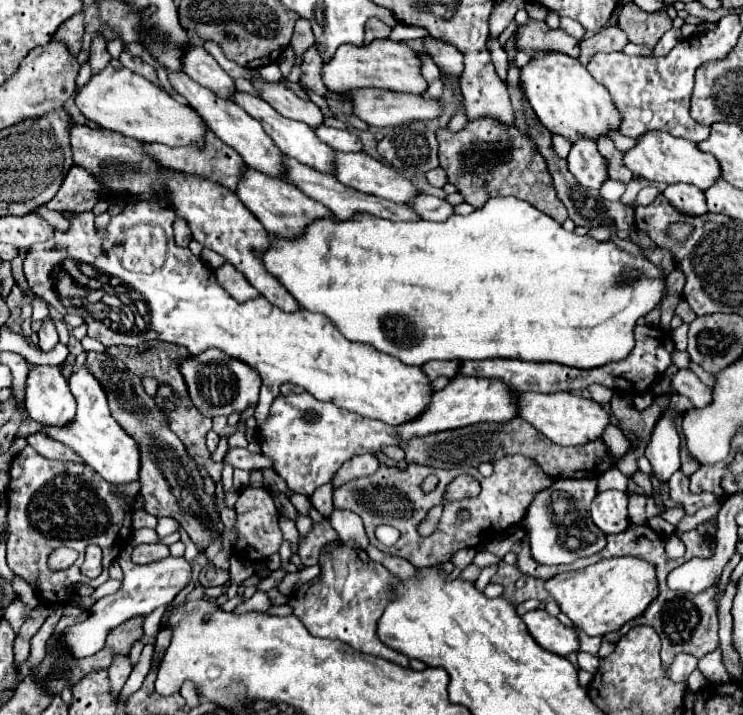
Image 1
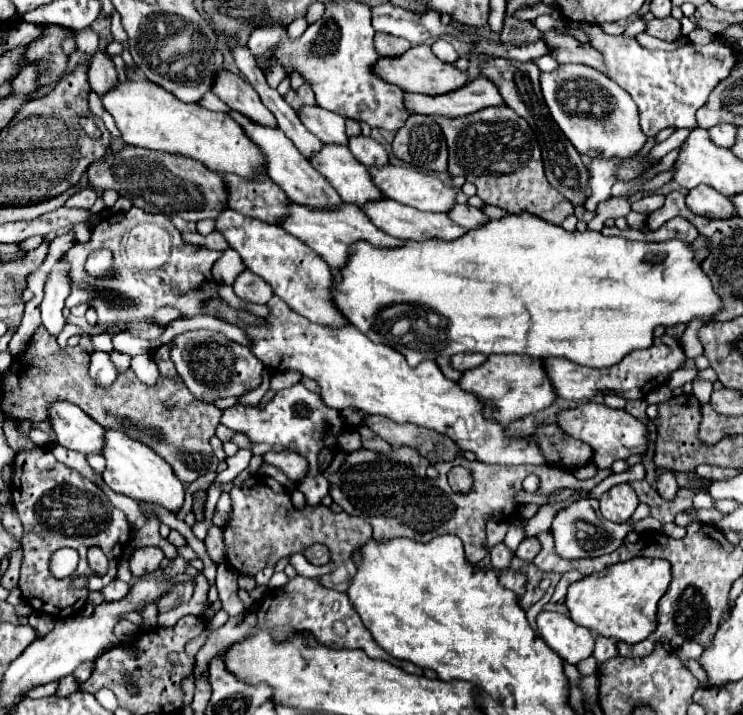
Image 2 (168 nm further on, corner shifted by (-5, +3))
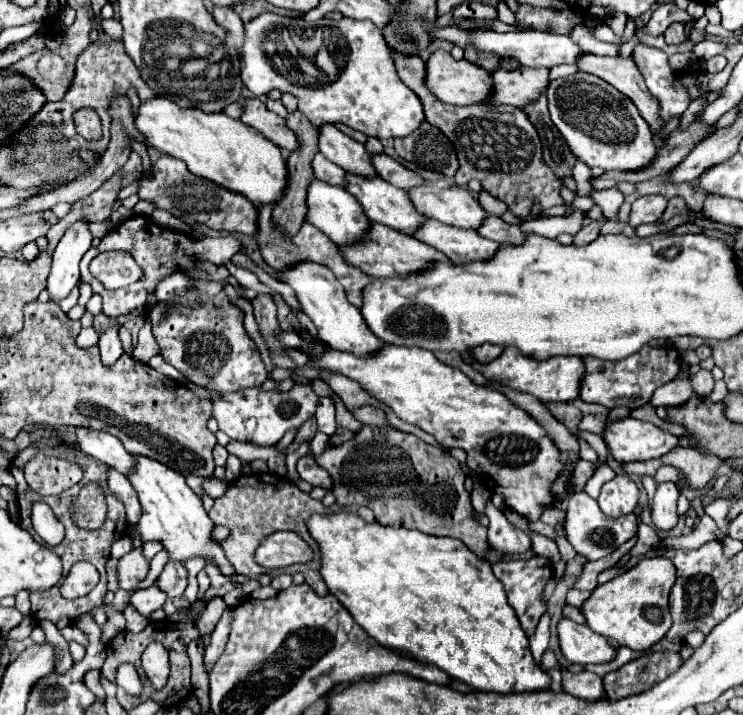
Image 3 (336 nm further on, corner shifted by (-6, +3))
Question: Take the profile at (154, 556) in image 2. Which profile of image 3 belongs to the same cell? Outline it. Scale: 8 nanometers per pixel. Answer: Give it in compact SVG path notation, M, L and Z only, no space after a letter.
M134 548L132 552L120 558L120 564L118 564L120 588L124 590L136 588L146 578L148 570L150 570L150 560L144 556L142 548Z

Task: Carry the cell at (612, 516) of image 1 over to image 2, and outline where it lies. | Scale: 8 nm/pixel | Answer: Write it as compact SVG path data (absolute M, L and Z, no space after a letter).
M617 484L599 498L603 518L611 522L629 522L639 500L631 484Z

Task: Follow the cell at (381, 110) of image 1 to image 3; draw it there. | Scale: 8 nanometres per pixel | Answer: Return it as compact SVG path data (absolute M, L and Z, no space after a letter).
M516 68L516 70L496 70L492 72L492 92L486 98L488 106L510 104L522 108L540 96L540 92L548 86L548 70L546 68Z

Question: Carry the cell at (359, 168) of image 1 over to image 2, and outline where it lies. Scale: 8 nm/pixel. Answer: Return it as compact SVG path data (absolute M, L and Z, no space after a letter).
M401 166L369 168L369 172L373 182L383 188L383 194L395 202L425 212L449 212L457 204L457 192L445 186L435 174L421 174Z

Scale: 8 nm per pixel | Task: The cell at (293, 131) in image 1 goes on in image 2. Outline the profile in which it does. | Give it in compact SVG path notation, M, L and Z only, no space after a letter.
M323 146L323 150L311 158L311 164L331 182L347 204L363 208L363 204L371 200L385 198L373 184L369 170L355 160L347 146Z

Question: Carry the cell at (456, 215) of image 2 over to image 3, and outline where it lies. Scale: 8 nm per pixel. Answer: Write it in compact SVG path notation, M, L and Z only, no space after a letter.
M488 214L486 220L480 224L480 228L476 232L480 236L488 238L488 240L498 242L498 244L504 244L504 242L516 242L516 244L520 244L520 240L524 240L524 232L520 232L518 226L506 224L506 222L502 222L494 214Z

